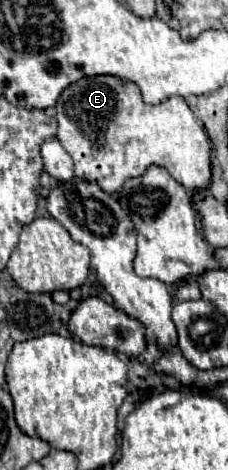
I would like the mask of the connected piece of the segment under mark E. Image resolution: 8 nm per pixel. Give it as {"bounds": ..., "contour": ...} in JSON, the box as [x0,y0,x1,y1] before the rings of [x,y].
{"bounds":[56,76,212,194],"contour":[[[92,76],[70,84],[56,104],[58,120],[58,142],[70,152],[74,160],[74,174],[80,180],[96,182],[104,192],[116,194],[122,190],[128,178],[142,176],[150,166],[166,168],[178,184],[186,190],[208,190],[212,184],[212,142],[202,124],[180,96],[172,96],[162,104],[146,104],[140,88],[134,82],[116,76]]]}

